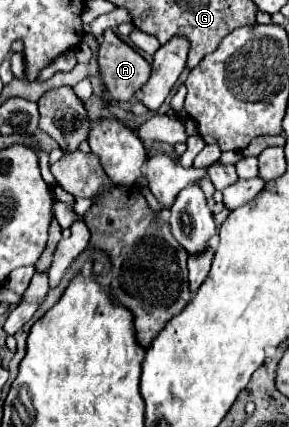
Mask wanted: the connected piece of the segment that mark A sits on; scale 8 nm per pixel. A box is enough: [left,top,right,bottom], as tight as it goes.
[98,31,152,101]

